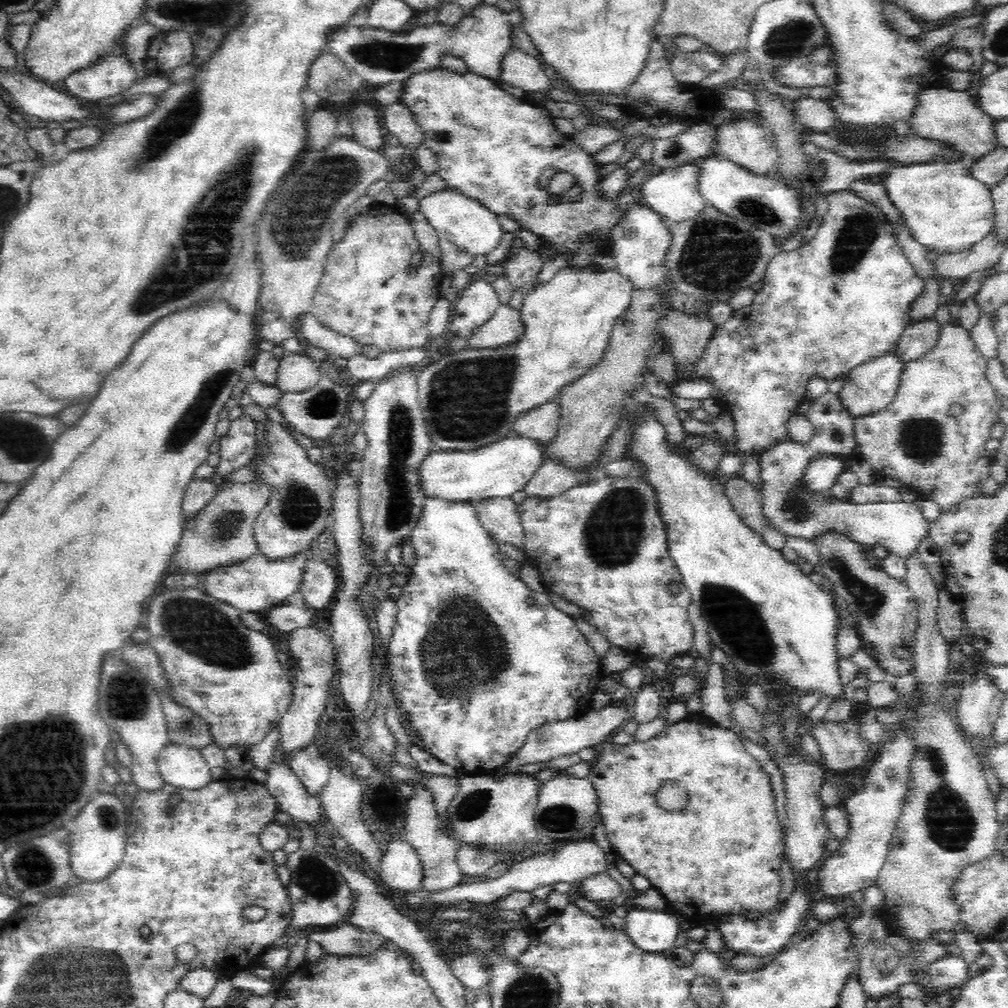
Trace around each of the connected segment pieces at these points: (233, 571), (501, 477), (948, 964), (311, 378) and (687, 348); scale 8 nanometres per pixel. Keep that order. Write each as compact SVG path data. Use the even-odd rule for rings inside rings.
M259 553L249 560L234 563L232 565L218 566L201 574L200 585L204 592L210 596L237 608L241 612L264 613L272 607L276 607L290 594L298 591L302 585L304 568L308 564L306 553L296 554L292 558L284 558L284 561L272 561Z
M508 437L500 439L498 442L477 448L476 450L451 450L442 451L434 449L422 460L420 466L420 481L422 481L422 491L425 498L446 498L453 502L462 500L477 508L484 500L492 498L512 497L514 492L524 490L524 486L530 482L534 472L542 466L546 459L544 443L530 437Z
M961 956L940 958L930 963L929 978L920 984L928 994L928 998L936 998L944 990L956 990L963 986L970 978L968 976L968 962Z
M285 353L278 364L276 386L283 392L304 392L318 384L322 371L308 354Z
M672 310L660 316L656 329L660 329L668 342L676 371L684 372L692 370L704 356L704 348L715 327L707 312L706 316L697 316Z

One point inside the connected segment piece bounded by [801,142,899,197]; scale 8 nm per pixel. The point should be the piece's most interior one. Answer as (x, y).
(840, 173)

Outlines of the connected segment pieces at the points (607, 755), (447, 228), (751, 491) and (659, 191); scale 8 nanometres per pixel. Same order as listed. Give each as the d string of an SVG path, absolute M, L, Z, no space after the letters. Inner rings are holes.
M690 713L686 718L667 726L659 735L644 742L633 741L629 744L620 745L608 741L604 742L601 747L600 756L594 762L594 766L591 765L588 776L596 793L598 793L597 820L604 824L606 836L617 856L626 860L635 872L645 876L651 882L651 886L665 898L667 906L671 906L672 910L675 910L679 916L683 916L692 927L704 927L704 920L716 916L716 914L718 921L722 916L743 916L746 918L744 912L756 912L756 916L758 916L758 914L770 912L780 902L780 892L782 892L780 868L782 868L782 857L785 856L786 846L784 832L776 813L776 806L774 805L776 802L774 801L769 774L762 769L760 762L746 751L738 733L732 729L716 725L706 718L704 713ZM666 780L676 780L688 790L690 802L686 808L664 810L657 805L656 793Z
M446 188L422 198L419 202L419 211L434 227L440 239L453 242L461 251L474 257L480 254L486 256L496 250L505 233L498 221L498 215L484 206L484 203L452 189Z
M742 476L724 479L725 493L734 511L745 524L756 533L762 533L767 526L760 493Z
M684 164L677 168L668 168L661 171L653 170L650 179L641 183L641 203L657 212L667 222L682 222L692 220L705 207L704 197L698 190L701 166L699 164Z

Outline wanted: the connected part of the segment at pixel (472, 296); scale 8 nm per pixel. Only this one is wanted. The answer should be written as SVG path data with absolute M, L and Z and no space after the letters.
M483 279L471 281L464 290L459 292L458 304L451 309L450 333L452 338L468 338L486 324L494 312L501 306L498 293L492 284Z

